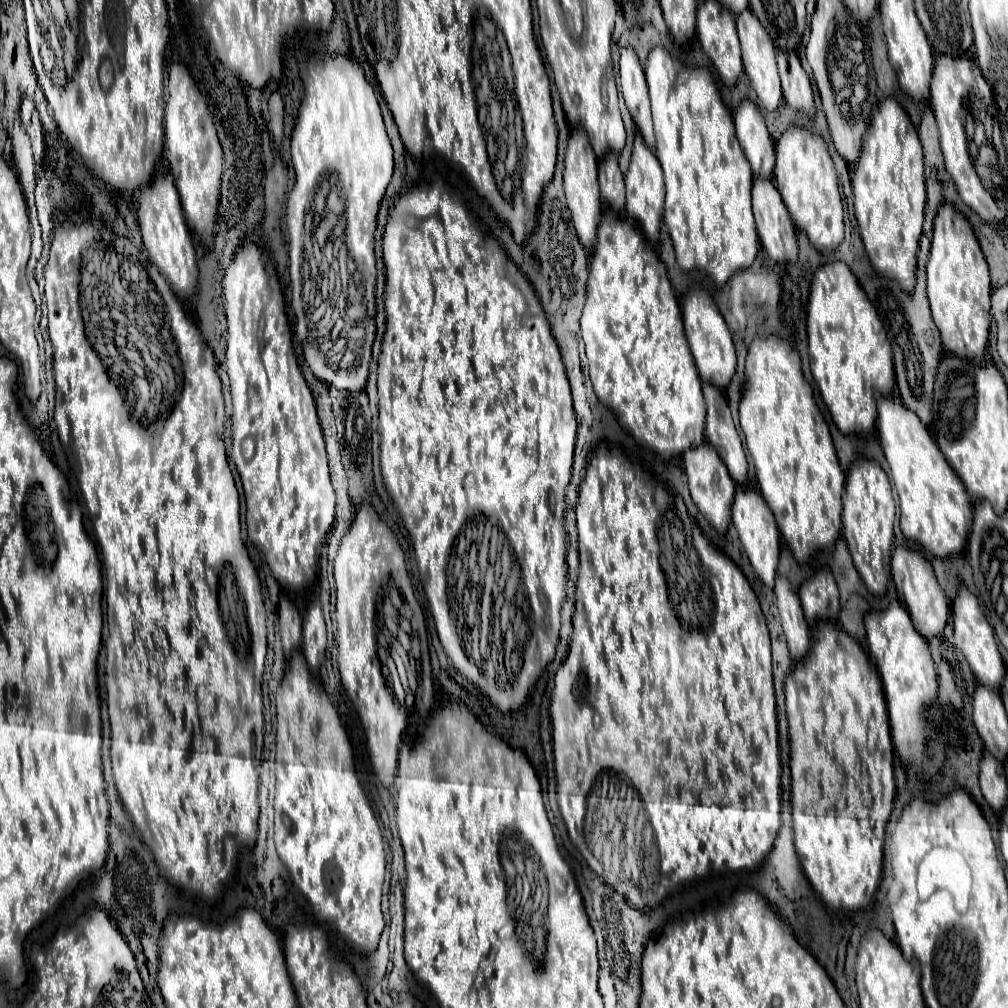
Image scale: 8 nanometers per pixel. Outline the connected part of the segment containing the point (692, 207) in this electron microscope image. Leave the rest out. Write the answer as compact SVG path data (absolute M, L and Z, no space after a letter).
M660 46L650 50L644 74L650 90L652 120L656 132L656 158L660 160L666 182L664 222L674 242L676 262L686 272L692 268L702 268L712 278L716 288L722 288L736 270L750 268L760 250L750 204L754 178L750 174L750 164L738 146L732 114L724 106L710 70L686 68Z

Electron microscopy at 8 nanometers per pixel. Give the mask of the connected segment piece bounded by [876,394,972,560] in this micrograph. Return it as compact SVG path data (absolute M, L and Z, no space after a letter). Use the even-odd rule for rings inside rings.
M876 396L878 402L878 438L884 450L886 462L890 466L892 482L900 498L900 530L908 540L916 540L936 558L948 560L960 554L966 546L968 526L972 522L972 506L962 480L950 470L946 458L938 450L926 426L920 418L906 410L900 400L884 400Z

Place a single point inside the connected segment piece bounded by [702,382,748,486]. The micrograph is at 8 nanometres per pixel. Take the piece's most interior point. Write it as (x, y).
(720, 431)

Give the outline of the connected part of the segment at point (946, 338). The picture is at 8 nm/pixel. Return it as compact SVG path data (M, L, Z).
M942 204L934 218L934 238L926 264L928 302L942 344L958 358L980 362L990 334L990 272L968 220L950 204Z

